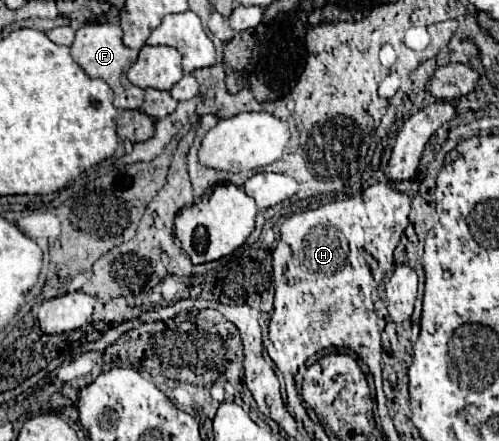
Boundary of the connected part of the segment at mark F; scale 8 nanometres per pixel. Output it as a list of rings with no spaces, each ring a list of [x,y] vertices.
[[[87,23],[75,31],[71,55],[89,77],[99,77],[105,83],[109,83],[109,87],[113,87],[113,91],[115,91],[113,105],[117,109],[139,109],[143,103],[143,89],[131,85],[127,75],[125,75],[125,71],[135,63],[137,51],[123,45],[121,37],[123,37],[123,31],[121,31],[119,23],[115,23],[115,25],[111,25],[111,23]]]

